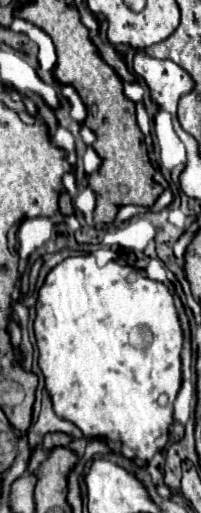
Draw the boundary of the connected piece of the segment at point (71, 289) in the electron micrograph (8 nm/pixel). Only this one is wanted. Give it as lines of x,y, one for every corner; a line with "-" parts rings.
92,254
86,256
72,256
66,258
64,262
60,262
56,268
50,270
50,274
46,276
44,286
40,288
38,294
38,302
36,302
36,320
34,320
34,332
36,332
36,342
38,342
38,350
40,350
40,360
38,366
44,372
46,378
46,390
50,394
54,412
76,424
84,436
104,436
106,440
120,440
124,446
132,448
138,454
148,454
154,456
158,450
158,438
168,434
170,426
172,426
172,404
174,398
180,390
180,382
182,382
182,364
180,364
180,350
182,350
182,328
180,328
180,320
178,320
178,312
174,306
174,298
168,292
168,288
162,282
150,280
144,272
134,270
132,266
124,264
124,262
108,262
106,266
98,266
96,258

